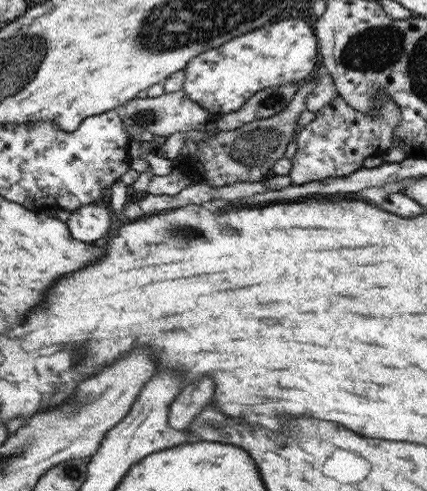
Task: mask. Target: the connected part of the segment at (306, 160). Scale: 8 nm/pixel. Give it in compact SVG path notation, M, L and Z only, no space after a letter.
M341 95L327 103L309 124L297 130L293 138L297 142L297 151L291 158L292 169L288 174L292 182L302 185L331 177L349 176L363 166L365 159L384 155L395 146L394 132L402 116L400 108L389 95L383 95L378 100L378 112L376 117L372 117L355 110Z

